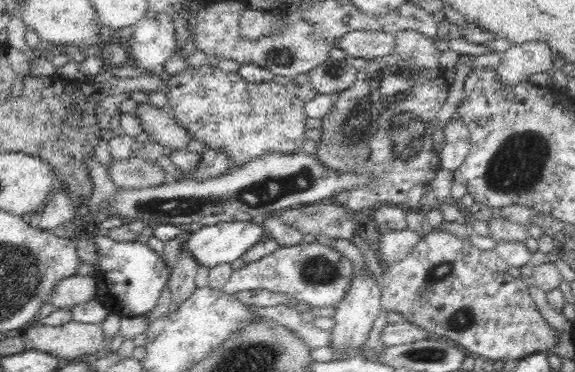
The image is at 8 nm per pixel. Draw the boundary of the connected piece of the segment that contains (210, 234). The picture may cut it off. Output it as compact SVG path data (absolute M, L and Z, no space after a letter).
M252 221L222 222L212 226L203 226L200 230L190 233L190 236L183 242L183 248L192 254L198 265L211 269L241 258L242 254L265 238L266 234L261 224Z

